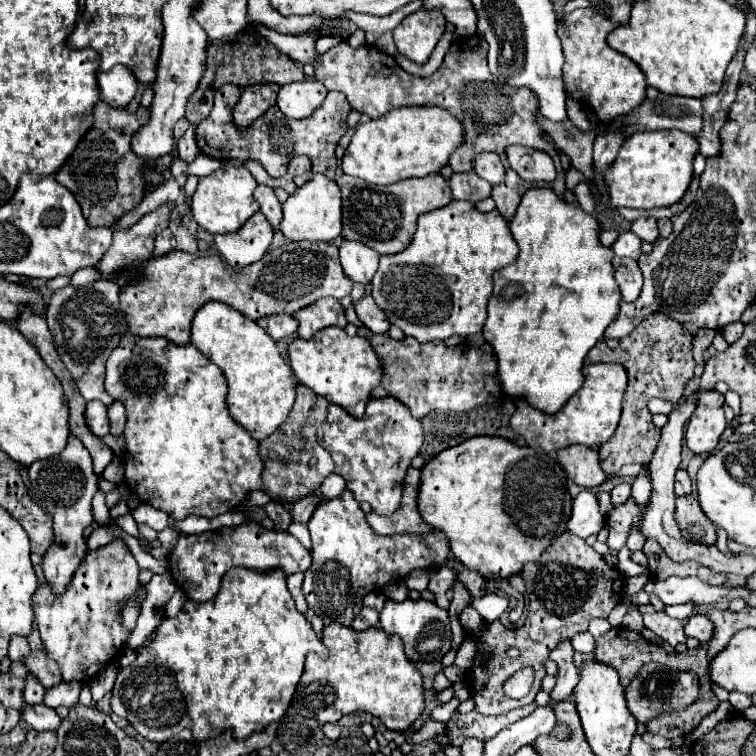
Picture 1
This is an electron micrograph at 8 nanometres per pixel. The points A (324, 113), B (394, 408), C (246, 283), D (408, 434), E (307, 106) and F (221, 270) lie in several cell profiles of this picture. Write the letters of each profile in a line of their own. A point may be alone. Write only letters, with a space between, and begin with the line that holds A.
A
B D
C F
E

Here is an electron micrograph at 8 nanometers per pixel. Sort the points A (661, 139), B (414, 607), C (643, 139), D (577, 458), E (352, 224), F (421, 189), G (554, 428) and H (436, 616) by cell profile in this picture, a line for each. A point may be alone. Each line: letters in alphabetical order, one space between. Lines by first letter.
A C
B H
D
E F
G

